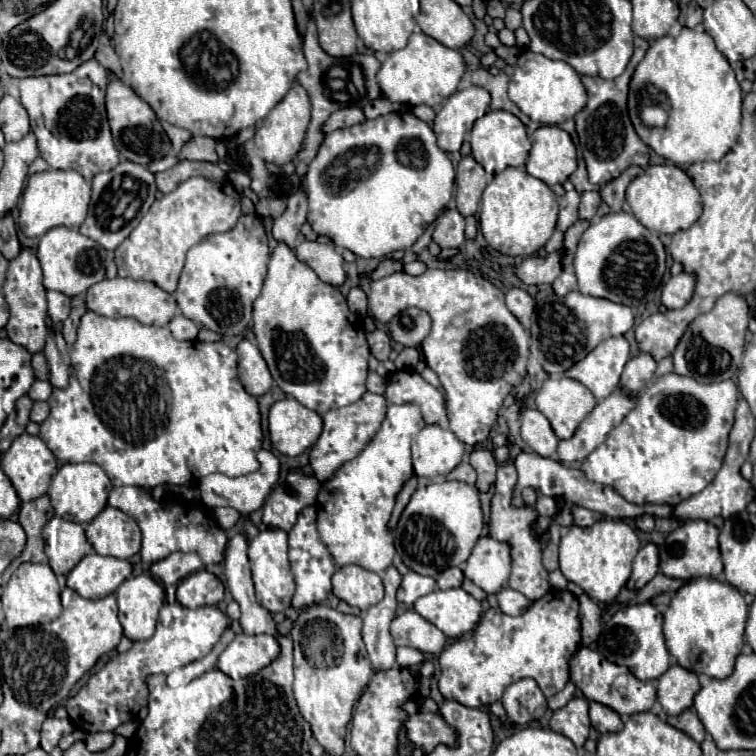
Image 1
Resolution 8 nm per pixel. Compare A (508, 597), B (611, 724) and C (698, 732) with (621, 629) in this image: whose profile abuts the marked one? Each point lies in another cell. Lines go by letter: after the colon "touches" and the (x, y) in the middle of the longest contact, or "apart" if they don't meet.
A: apart
B: apart
C: apart

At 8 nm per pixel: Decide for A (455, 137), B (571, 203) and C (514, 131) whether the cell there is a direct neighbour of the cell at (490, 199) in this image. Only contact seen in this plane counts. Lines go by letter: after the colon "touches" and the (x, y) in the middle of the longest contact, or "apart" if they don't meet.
A: apart
B: touches (557, 212)
C: touches (506, 167)

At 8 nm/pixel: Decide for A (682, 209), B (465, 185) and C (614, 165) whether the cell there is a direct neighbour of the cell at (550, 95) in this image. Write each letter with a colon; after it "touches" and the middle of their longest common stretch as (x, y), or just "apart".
A: apart
B: apart
C: touches (586, 96)

